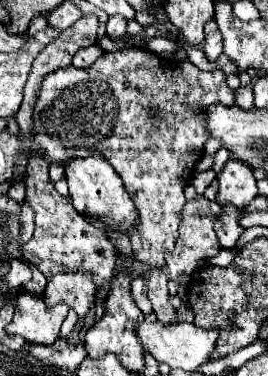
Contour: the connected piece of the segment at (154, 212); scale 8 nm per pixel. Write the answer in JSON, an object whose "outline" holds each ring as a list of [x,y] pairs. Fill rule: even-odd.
{"outline":[[[126,48],[122,52],[102,54],[86,70],[68,66],[50,72],[42,80],[42,86],[38,88],[38,102],[34,106],[34,126],[30,134],[32,148],[28,154],[38,154],[48,164],[62,166],[74,158],[86,158],[92,154],[106,158],[122,178],[124,188],[140,214],[140,226],[132,230],[132,234],[140,238],[140,246],[132,246],[134,258],[152,268],[164,268],[166,254],[170,254],[174,240],[178,240],[178,226],[182,222],[182,208],[186,202],[184,188],[190,184],[192,172],[204,152],[202,146],[208,140],[206,124],[198,110],[204,110],[210,104],[234,104],[232,90],[226,86],[224,72],[220,70],[202,72],[190,62],[172,62],[142,48]],[[150,108],[158,108],[162,114],[166,114],[160,128],[150,124]]]}

